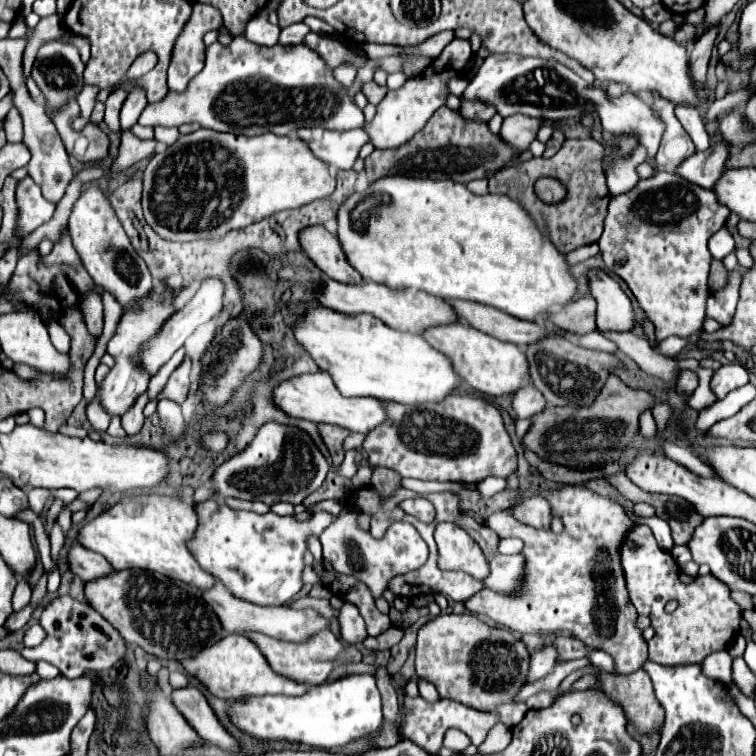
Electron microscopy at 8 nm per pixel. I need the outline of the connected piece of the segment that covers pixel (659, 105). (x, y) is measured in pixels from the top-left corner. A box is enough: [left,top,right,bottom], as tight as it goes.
[650,96,696,168]

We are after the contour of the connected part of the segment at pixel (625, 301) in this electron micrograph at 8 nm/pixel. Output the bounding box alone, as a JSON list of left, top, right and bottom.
[590,270,636,332]

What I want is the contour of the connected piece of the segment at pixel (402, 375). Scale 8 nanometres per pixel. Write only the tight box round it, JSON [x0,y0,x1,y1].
[292,308,464,404]

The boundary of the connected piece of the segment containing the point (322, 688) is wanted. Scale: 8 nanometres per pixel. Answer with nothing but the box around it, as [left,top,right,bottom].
[230,674,382,750]

